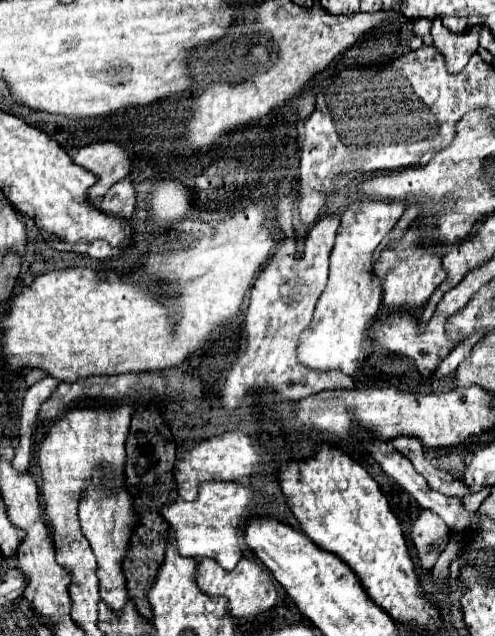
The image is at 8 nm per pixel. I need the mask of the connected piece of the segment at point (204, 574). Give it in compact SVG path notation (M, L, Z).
M202 559L198 563L196 581L202 587L202 591L206 591L208 595L228 597L232 617L254 617L254 615L260 615L260 613L268 611L270 607L274 607L276 597L278 597L276 587L270 581L264 581L266 591L258 591L258 563L254 559L242 559L232 573L224 571L218 565L218 561L214 561L214 559Z

